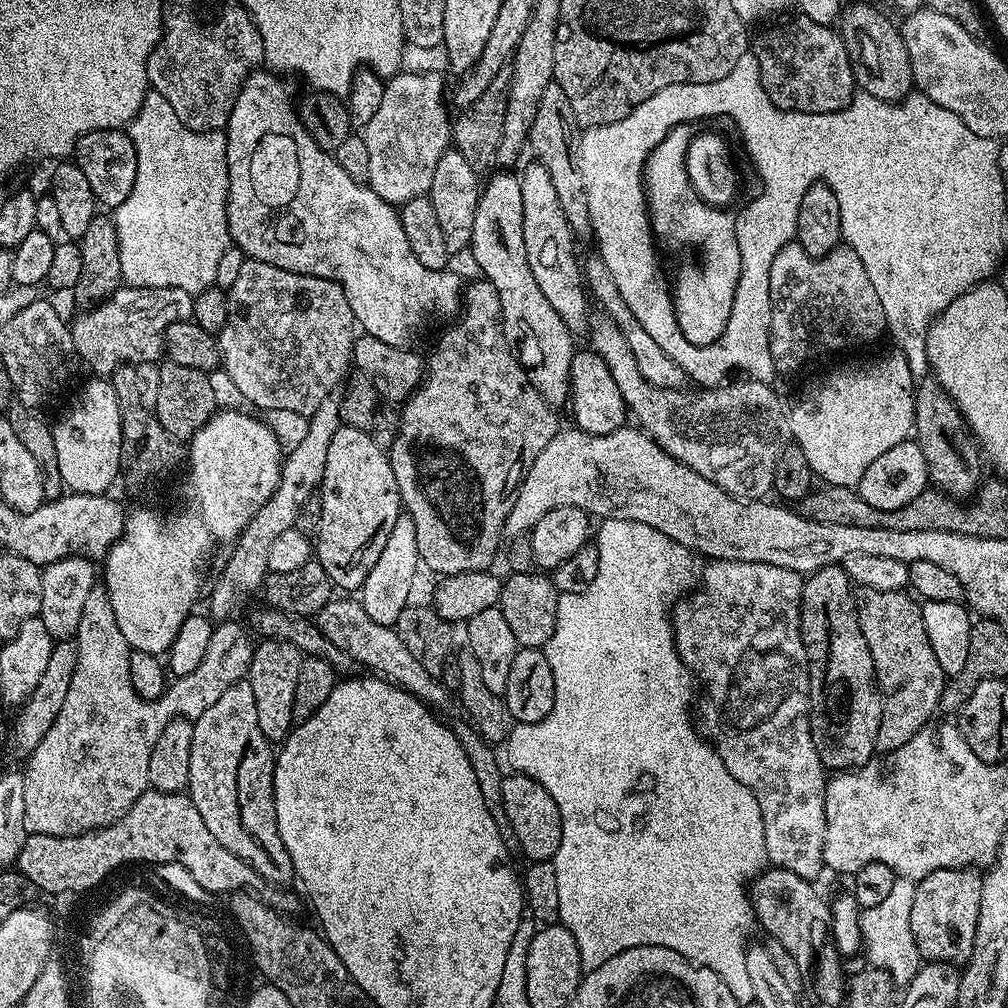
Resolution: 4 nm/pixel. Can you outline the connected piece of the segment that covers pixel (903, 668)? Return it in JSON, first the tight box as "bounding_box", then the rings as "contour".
{"bounding_box":[856,589,946,754],"contour":[[[863,589],[856,597],[856,609],[862,638],[866,638],[870,658],[874,658],[876,683],[884,697],[876,751],[880,754],[893,752],[898,746],[910,742],[910,738],[935,717],[932,715],[937,715],[946,677],[942,666],[938,666],[938,658],[934,658],[930,638],[926,638],[920,604],[907,591]]]}

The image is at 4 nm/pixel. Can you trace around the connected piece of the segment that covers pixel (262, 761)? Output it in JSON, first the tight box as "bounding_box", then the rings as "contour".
{"bounding_box":[186,679,294,886],"contour":[[[237,679],[236,684],[224,691],[214,706],[210,706],[210,710],[200,712],[197,717],[192,726],[194,738],[190,742],[190,778],[186,792],[192,797],[194,806],[198,806],[198,814],[202,814],[206,830],[210,830],[210,834],[214,834],[214,838],[230,850],[230,854],[242,858],[242,862],[249,864],[269,884],[281,886],[288,879],[291,881],[294,873],[290,854],[282,842],[282,834],[278,834],[274,810],[274,748],[262,730],[258,730],[254,690],[250,690],[247,679]]]}

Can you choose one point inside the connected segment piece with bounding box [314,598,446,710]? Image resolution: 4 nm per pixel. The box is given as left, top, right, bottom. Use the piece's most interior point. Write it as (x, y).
(344, 623)

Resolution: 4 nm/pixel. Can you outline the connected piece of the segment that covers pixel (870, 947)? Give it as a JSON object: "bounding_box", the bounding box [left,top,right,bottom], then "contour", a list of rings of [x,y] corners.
{"bounding_box":[860,878,922,986],"contour":[[[898,878],[894,882],[890,894],[879,906],[865,908],[860,914],[860,942],[863,955],[868,955],[867,963],[873,968],[886,970],[886,974],[890,974],[892,983],[897,986],[907,986],[914,978],[914,974],[918,971],[922,963],[920,951],[914,942],[914,934],[910,930],[910,910],[914,907],[915,889],[916,886],[913,881]]]}

